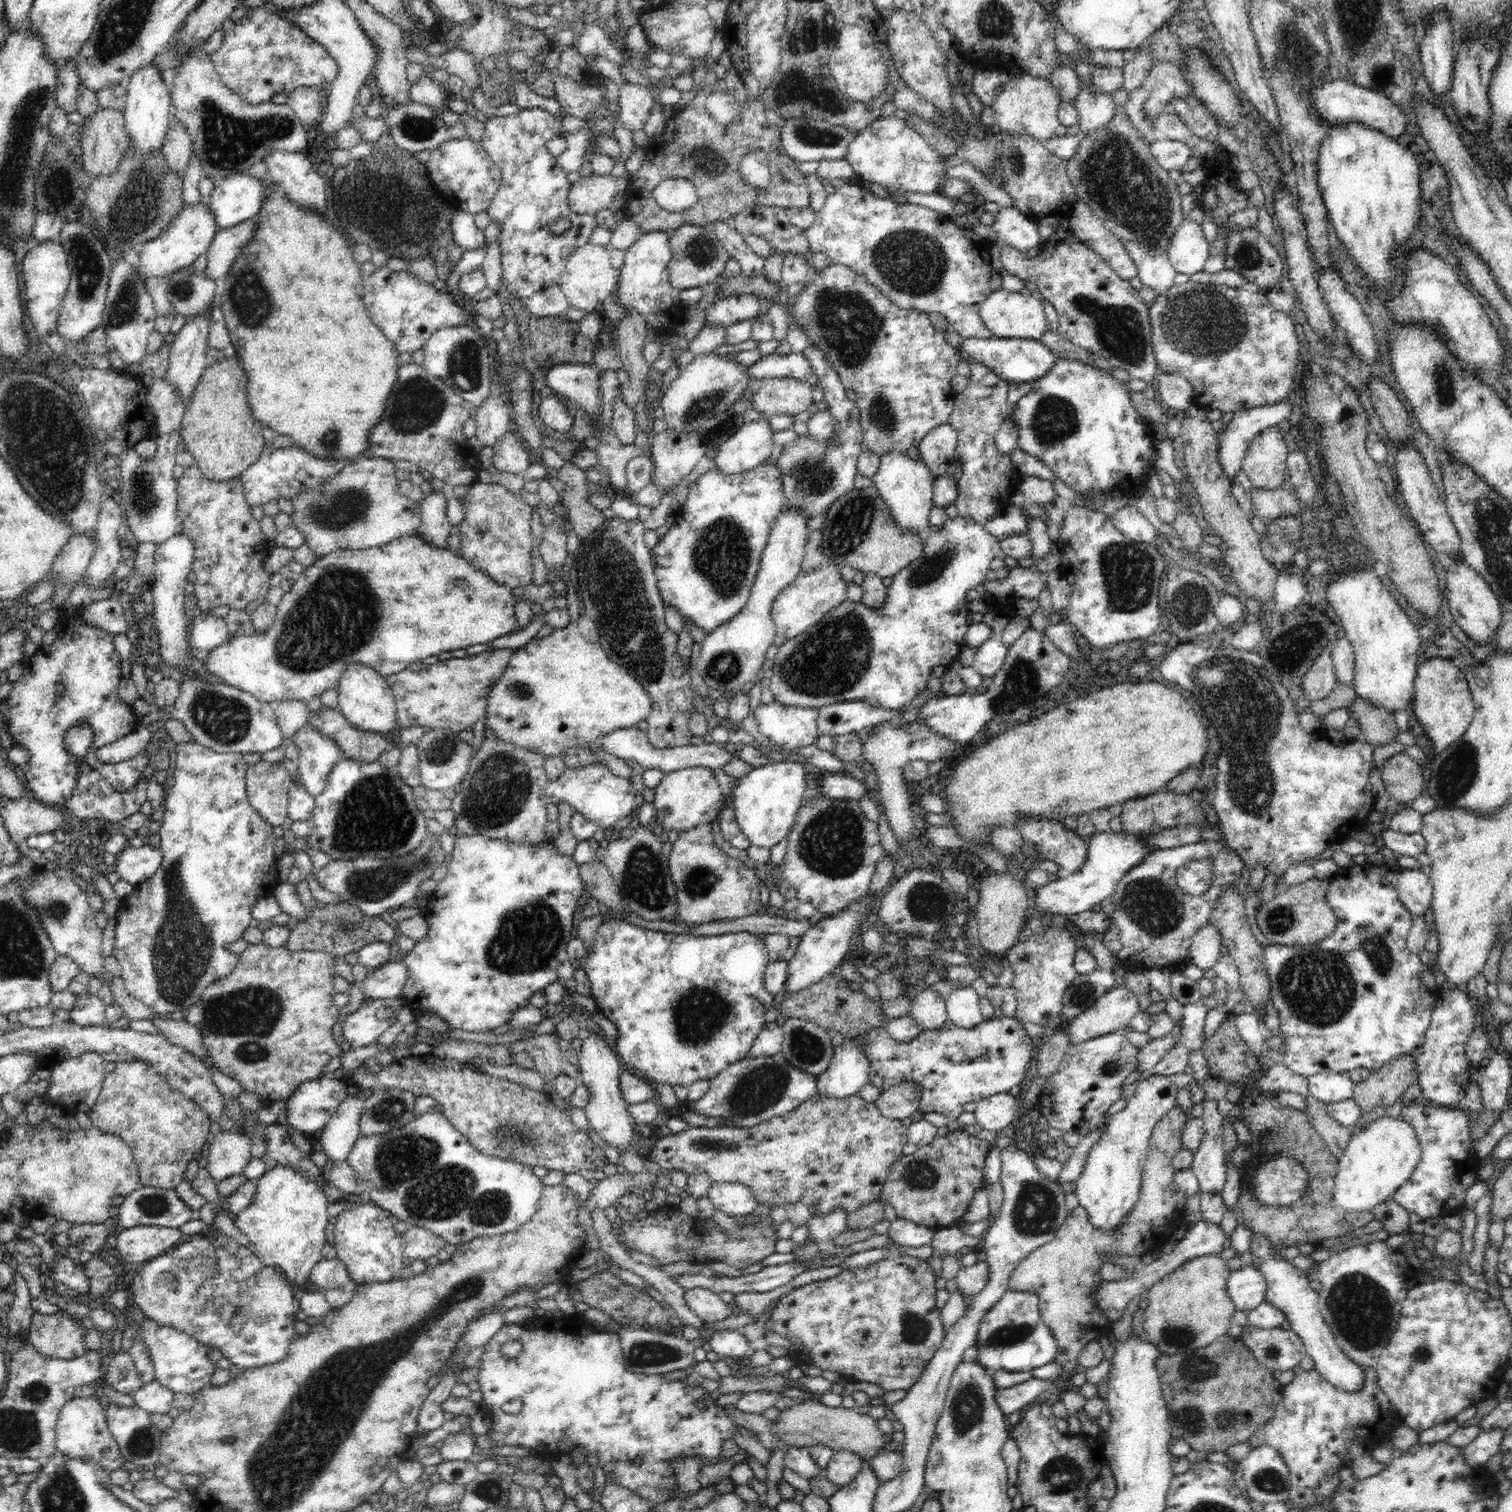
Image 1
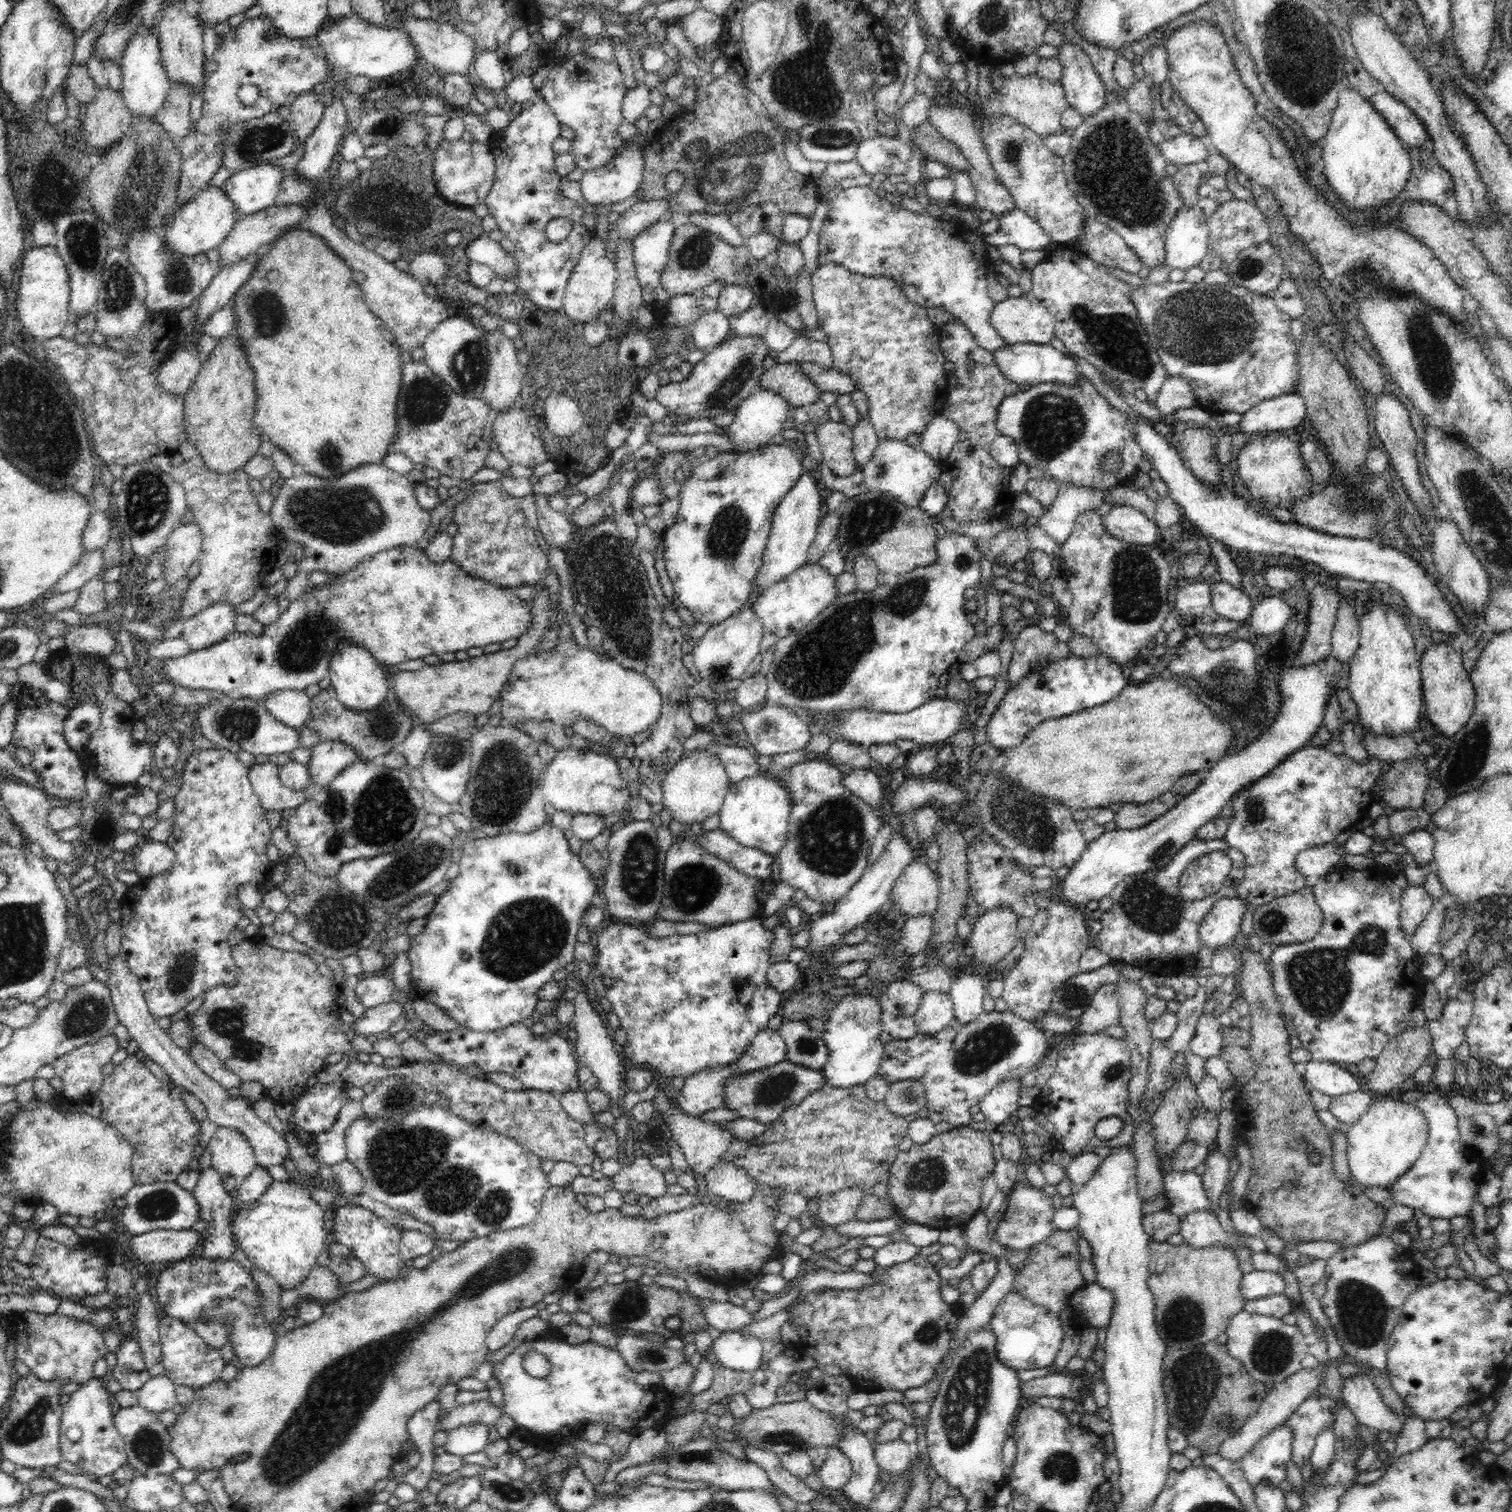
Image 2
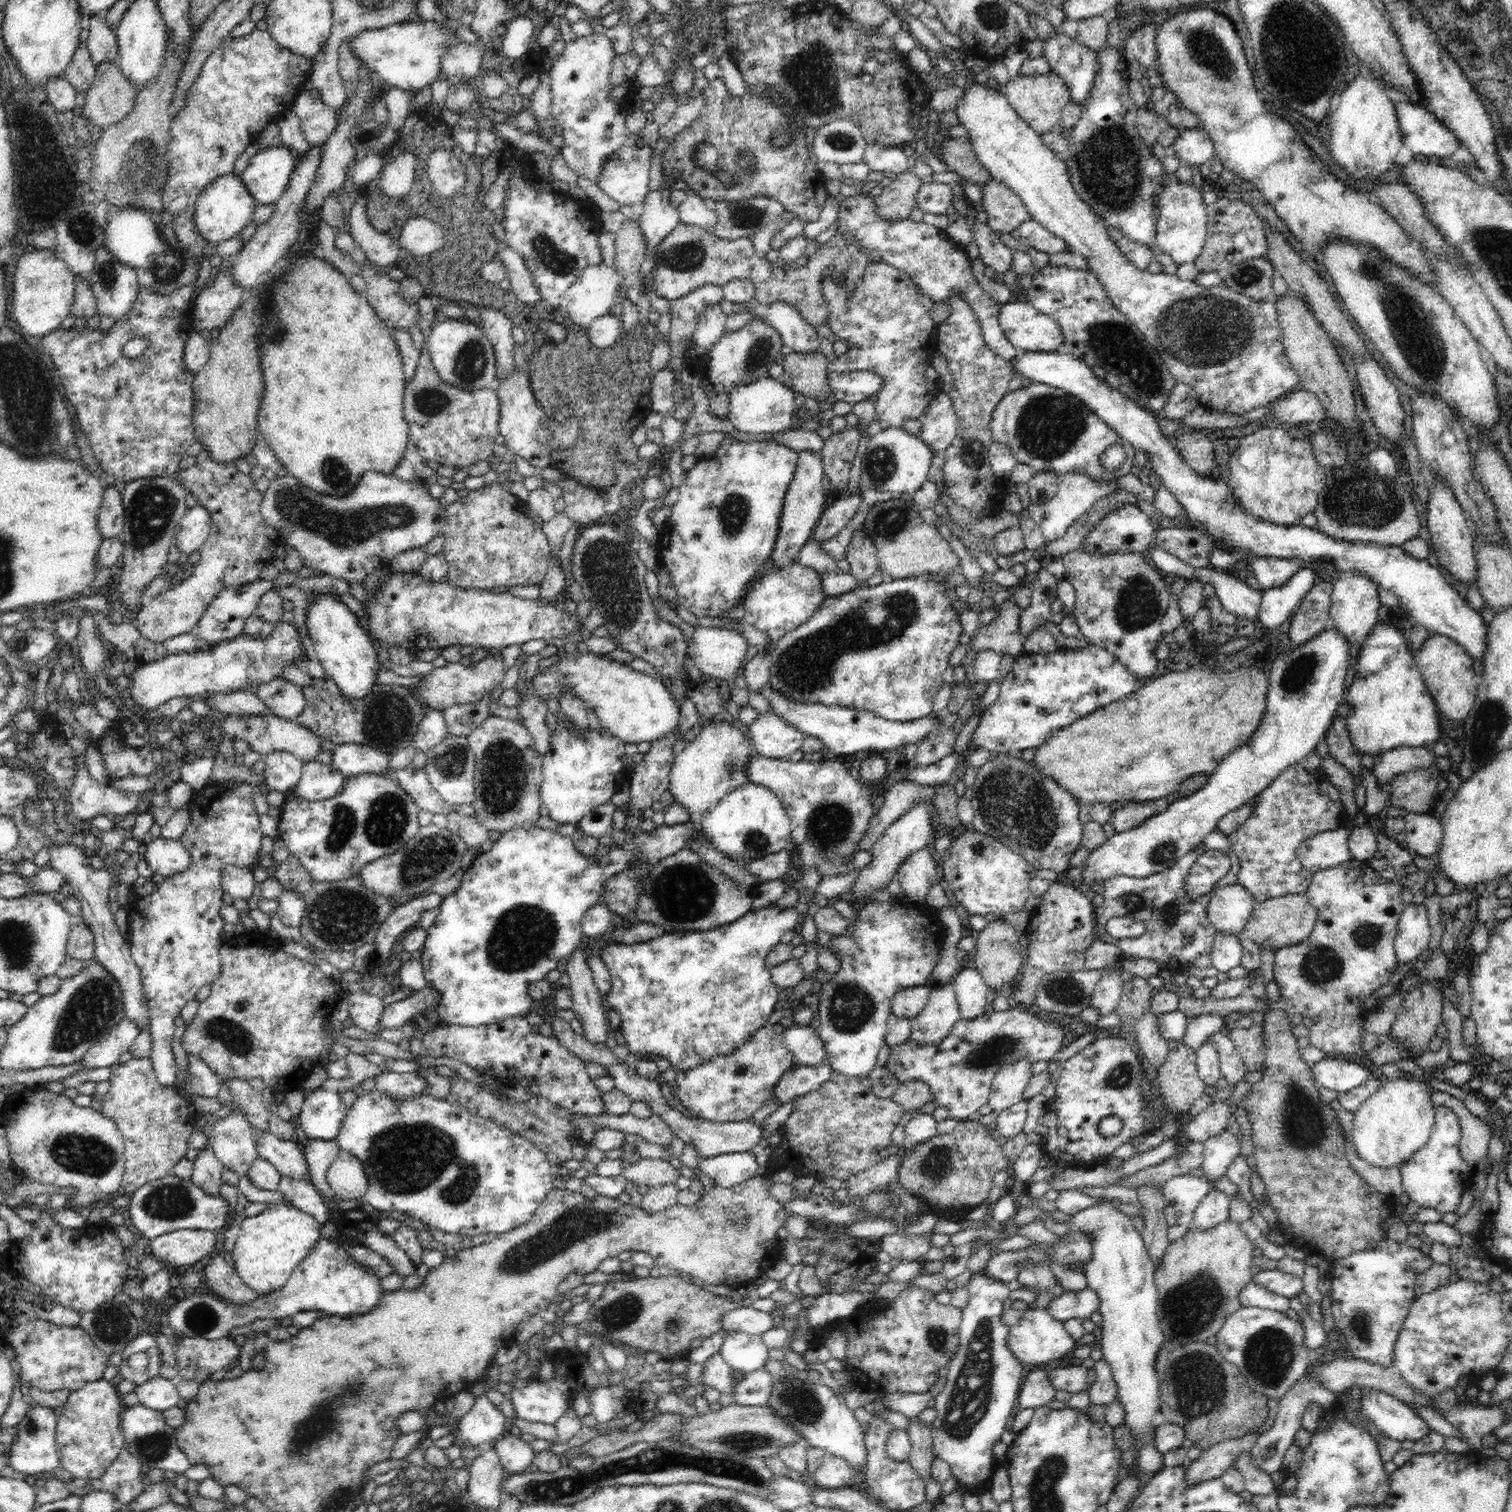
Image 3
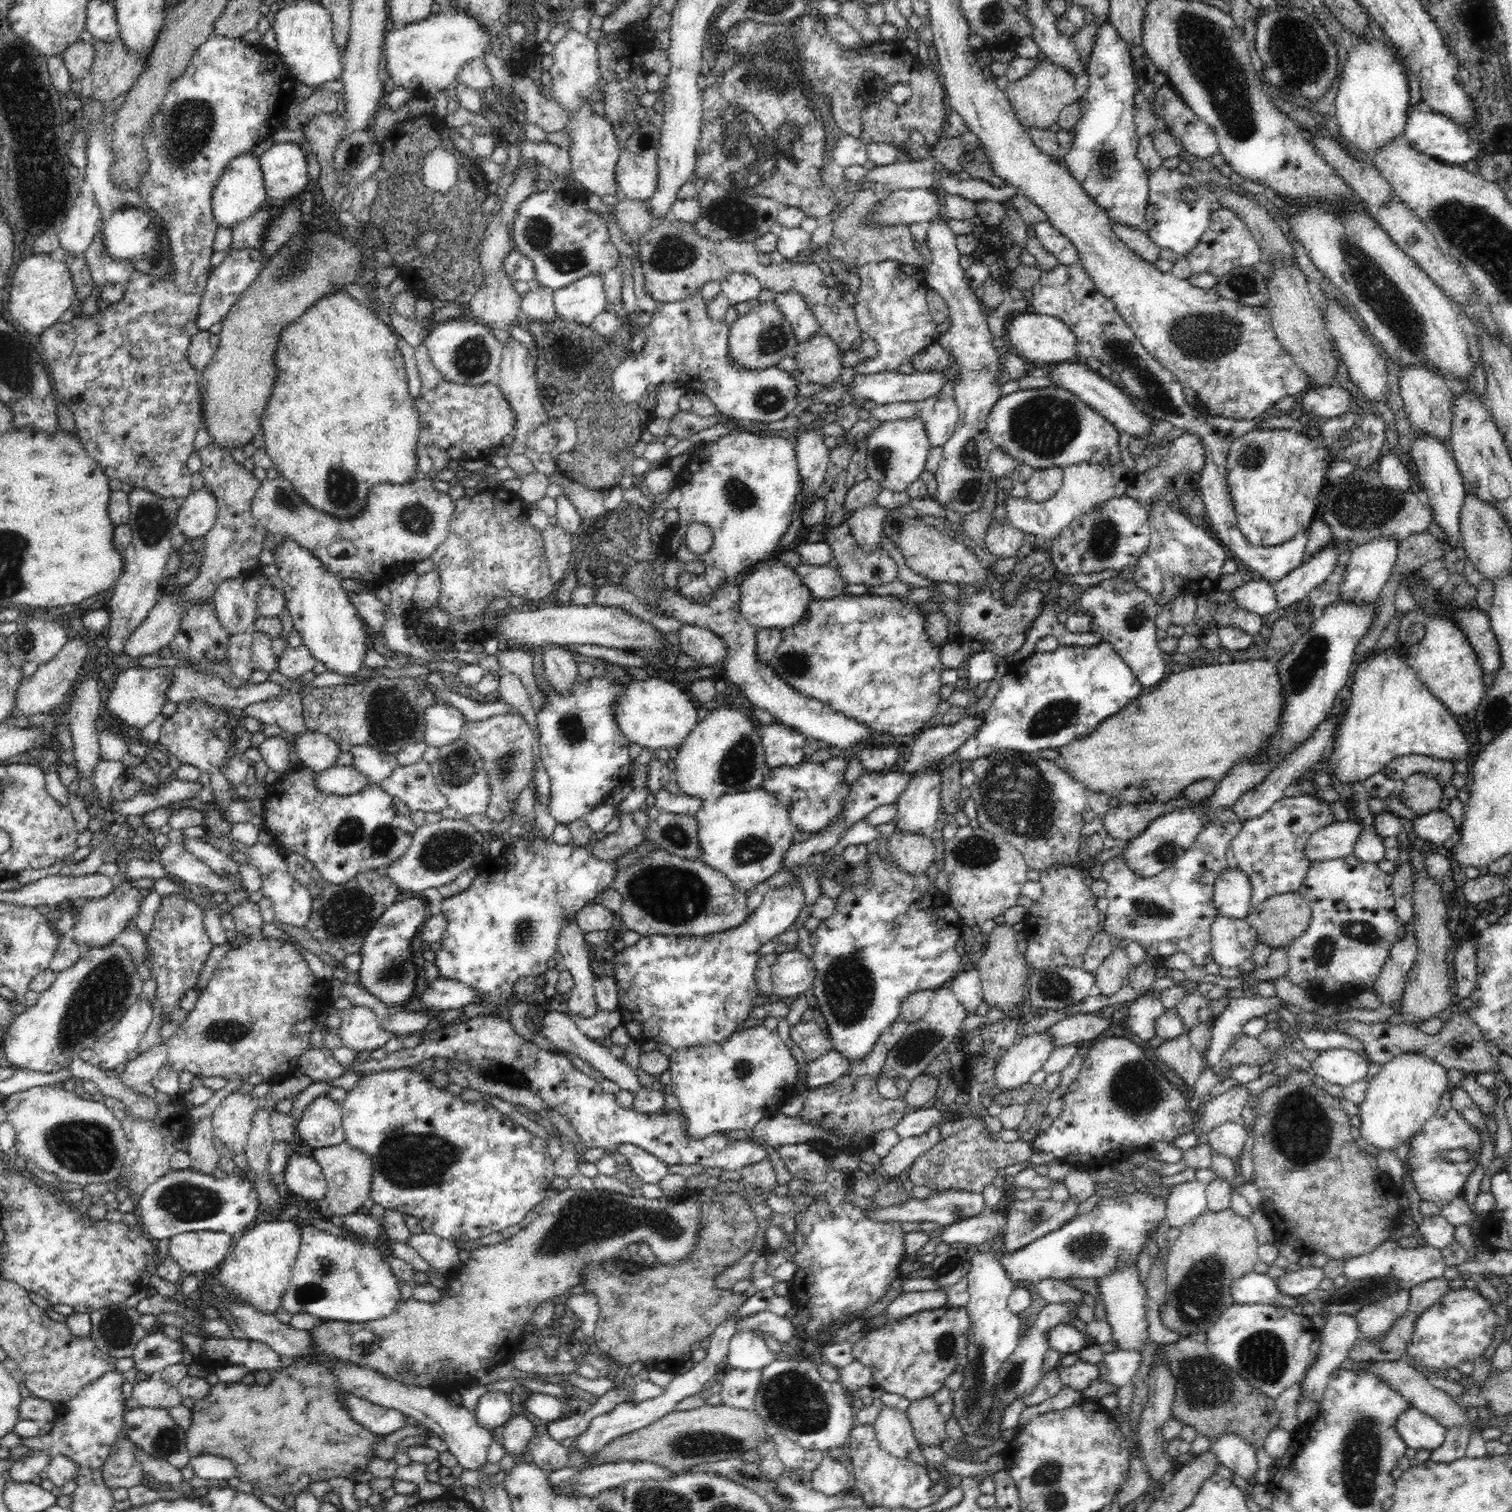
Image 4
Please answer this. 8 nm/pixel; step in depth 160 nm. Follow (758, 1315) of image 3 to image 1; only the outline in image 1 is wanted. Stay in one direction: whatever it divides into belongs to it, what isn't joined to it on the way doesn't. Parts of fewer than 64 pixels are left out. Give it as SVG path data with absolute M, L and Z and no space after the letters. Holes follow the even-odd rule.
M707 1288L685 1290L683 1297L686 1304L704 1321L705 1326L737 1313L732 1304L720 1299L718 1292L712 1292Z

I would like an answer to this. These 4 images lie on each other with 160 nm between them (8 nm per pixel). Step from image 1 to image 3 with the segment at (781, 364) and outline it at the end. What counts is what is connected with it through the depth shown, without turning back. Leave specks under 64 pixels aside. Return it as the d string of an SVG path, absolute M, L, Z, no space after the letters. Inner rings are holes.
M830 371L827 379L830 394L837 401L850 404L868 402L881 387L881 376L868 371Z

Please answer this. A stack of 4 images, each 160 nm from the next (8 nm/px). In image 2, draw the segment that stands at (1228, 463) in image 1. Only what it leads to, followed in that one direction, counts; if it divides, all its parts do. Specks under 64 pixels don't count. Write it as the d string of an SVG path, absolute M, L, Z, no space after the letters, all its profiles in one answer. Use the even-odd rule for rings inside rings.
M1296 392L1264 400L1242 414L1236 432L1247 438L1256 435L1281 432L1298 426L1307 416L1304 398Z

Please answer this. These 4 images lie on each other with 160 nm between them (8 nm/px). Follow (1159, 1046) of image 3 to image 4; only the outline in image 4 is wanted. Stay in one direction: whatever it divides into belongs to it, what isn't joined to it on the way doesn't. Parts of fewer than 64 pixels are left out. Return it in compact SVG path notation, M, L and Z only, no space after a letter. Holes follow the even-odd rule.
M1144 995L1136 999L1128 1009L1128 1031L1138 1042L1154 1042L1156 1020L1167 1010L1158 995Z

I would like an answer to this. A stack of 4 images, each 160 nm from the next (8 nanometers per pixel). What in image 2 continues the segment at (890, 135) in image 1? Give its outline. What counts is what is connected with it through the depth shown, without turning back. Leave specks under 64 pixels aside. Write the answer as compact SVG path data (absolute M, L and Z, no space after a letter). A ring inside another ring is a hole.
M880 135L862 139L856 149L855 159L866 174L890 174L896 177L908 172L912 158L912 145L902 142L898 135Z

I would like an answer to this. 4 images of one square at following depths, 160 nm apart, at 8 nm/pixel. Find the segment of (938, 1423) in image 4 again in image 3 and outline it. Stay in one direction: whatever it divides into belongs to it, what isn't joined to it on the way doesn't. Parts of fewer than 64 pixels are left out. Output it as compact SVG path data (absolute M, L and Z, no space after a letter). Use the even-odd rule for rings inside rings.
M912 1418L907 1432L912 1442L911 1455L908 1461L919 1474L919 1477L927 1483L931 1477L932 1460L935 1458L932 1443L932 1424L922 1424L916 1418Z

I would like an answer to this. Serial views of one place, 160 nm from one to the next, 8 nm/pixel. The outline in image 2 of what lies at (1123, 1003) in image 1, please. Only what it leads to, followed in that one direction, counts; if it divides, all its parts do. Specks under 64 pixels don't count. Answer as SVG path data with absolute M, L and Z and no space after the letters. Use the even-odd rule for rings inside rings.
M1115 983L1105 984L1094 992L1091 1003L1075 1021L1075 1031L1080 1034L1102 1033L1110 1026L1119 1025L1120 1016L1117 986Z

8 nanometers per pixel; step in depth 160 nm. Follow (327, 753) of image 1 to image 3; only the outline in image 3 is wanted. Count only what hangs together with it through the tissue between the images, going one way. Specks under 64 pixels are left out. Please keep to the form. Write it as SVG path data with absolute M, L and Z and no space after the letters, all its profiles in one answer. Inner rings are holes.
M339 744L332 753L330 766L346 777L362 773L386 774L389 770L389 755L380 750L360 744Z

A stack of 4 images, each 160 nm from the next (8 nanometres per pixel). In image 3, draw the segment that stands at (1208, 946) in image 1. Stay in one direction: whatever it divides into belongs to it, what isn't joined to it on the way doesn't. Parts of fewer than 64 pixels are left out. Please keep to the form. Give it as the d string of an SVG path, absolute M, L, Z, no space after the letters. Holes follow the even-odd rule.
M1225 885L1210 893L1208 919L1218 933L1238 935L1244 930L1255 908L1255 899L1244 887Z

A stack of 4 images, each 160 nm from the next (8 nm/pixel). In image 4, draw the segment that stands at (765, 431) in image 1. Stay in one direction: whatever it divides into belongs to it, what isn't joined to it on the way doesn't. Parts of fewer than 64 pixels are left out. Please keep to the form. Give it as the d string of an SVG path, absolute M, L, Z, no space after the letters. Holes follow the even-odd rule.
M700 290L686 296L680 302L662 303L659 308L652 312L652 318L644 328L641 329L646 335L646 342L640 352L634 353L620 368L616 368L616 394L622 396L625 402L640 400L643 391L649 384L661 385L663 382L676 382L685 390L696 390L698 394L708 396L716 406L718 412L728 418L754 422L767 426L771 422L783 420L788 416L798 403L798 387L792 373L782 370L776 365L768 368L754 368L748 370L739 366L728 358L729 326L724 320L712 320L707 314L706 302L701 297Z

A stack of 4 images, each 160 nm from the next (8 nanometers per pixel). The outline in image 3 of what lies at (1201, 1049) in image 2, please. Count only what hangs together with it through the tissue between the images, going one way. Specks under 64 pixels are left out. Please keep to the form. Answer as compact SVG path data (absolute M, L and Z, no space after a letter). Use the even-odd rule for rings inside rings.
M1227 1028L1208 1037L1207 1042L1211 1042L1219 1054L1219 1065L1222 1076L1230 1083L1236 1084L1246 1076L1247 1068L1240 1055L1235 1051L1234 1043L1228 1036Z

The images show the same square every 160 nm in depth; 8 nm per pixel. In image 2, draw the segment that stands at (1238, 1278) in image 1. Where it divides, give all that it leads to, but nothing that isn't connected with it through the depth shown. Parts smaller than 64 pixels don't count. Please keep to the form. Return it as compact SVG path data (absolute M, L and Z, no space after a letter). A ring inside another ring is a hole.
M1252 1271L1243 1274L1240 1283L1240 1294L1245 1300L1268 1298L1284 1293L1284 1277L1271 1271Z

